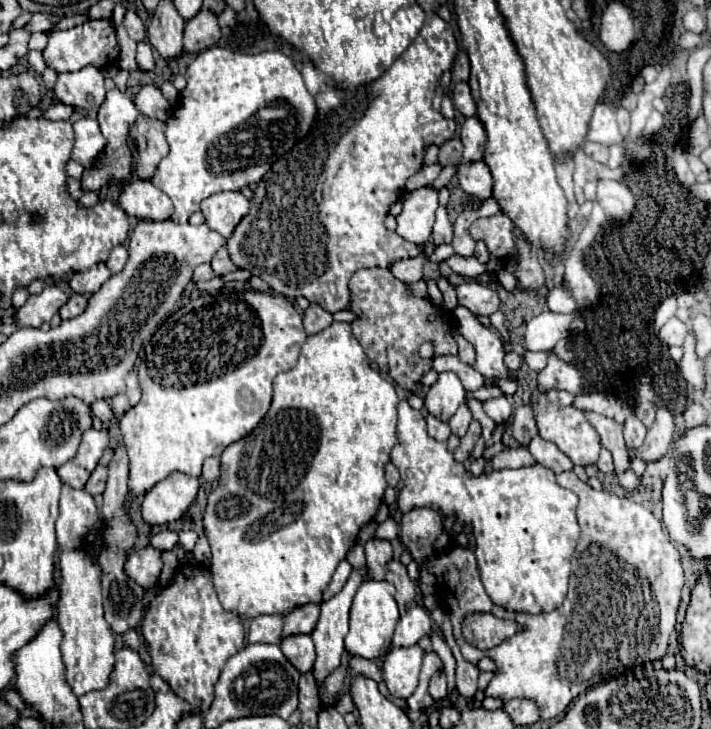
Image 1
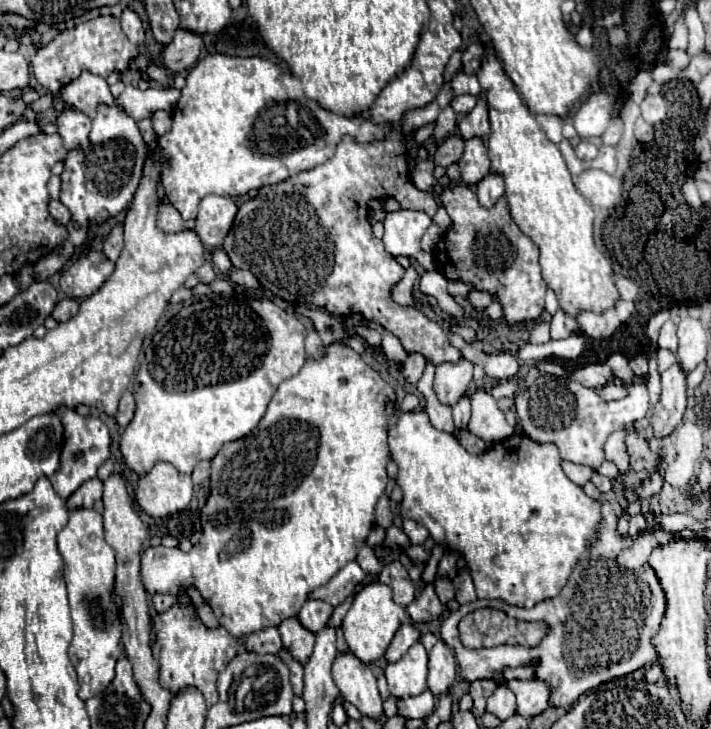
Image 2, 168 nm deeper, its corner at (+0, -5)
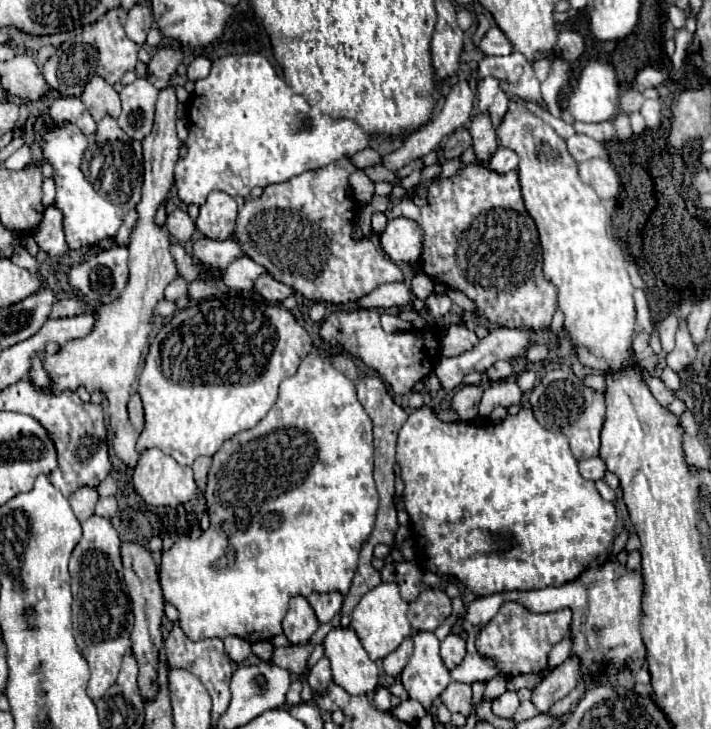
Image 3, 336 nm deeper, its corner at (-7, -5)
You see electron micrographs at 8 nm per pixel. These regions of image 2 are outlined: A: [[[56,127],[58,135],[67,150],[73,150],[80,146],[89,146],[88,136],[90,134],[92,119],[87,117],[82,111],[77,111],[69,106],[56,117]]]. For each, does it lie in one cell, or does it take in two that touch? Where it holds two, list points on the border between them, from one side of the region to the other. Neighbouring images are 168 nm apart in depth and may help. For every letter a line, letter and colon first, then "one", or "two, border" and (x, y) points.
A: one

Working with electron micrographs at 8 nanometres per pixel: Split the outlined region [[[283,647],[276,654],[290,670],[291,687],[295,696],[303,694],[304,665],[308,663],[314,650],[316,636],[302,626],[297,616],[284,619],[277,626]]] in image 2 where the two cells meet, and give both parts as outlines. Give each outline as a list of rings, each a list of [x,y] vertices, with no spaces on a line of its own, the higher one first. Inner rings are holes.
[[[297,616],[284,619],[277,628],[283,647],[288,649],[288,652],[290,652],[294,659],[297,659],[302,666],[306,665],[314,650],[316,642],[315,634],[302,626]]]
[[[281,647],[280,651],[275,654],[290,670],[291,687],[295,696],[302,696],[304,667],[297,659],[294,659],[293,655],[284,647]]]

